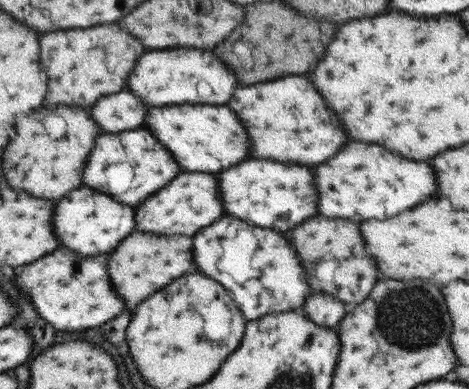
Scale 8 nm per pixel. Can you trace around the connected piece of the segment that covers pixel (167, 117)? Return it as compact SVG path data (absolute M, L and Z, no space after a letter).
M197 103L151 107L145 119L145 128L151 130L157 140L171 150L185 172L217 173L251 157L251 139L241 119L228 104Z

